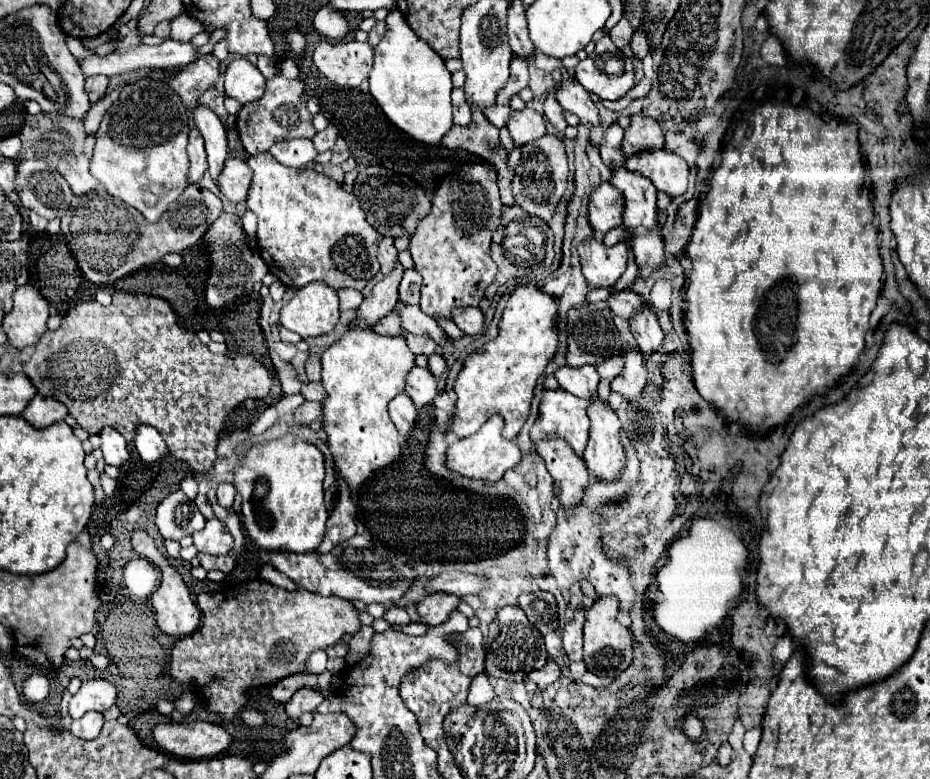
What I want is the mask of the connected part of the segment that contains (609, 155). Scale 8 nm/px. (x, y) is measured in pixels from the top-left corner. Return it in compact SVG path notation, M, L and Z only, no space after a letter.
M615 123L613 127L607 129L603 141L601 141L601 159L603 163L609 167L623 167L625 165L625 155L621 151L621 143L623 143L623 129Z

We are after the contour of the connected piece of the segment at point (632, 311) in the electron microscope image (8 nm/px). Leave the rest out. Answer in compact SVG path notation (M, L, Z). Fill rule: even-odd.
M625 289L625 291L609 297L611 311L623 319L631 319L633 315L637 315L643 309L643 303L645 303L643 295L635 293L631 289Z

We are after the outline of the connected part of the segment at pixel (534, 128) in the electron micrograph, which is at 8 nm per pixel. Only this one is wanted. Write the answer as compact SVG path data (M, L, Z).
M525 107L523 111L513 111L511 119L507 121L507 127L509 127L509 133L511 133L515 145L519 145L519 147L529 141L535 141L547 133L545 117L529 107Z

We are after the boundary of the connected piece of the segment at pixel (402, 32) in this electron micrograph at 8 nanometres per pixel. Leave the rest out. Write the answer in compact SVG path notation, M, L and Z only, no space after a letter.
M393 9L387 17L389 31L375 47L375 65L369 75L369 91L387 115L403 133L425 145L439 145L453 127L451 113L451 73L443 59L407 25L403 13Z

